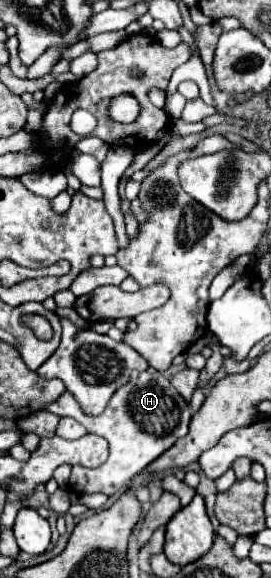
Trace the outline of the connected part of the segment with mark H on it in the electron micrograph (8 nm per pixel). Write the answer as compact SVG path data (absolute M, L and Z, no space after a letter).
M154 369L142 371L136 383L122 385L112 395L106 411L98 417L86 415L82 411L82 407L78 405L78 401L74 399L74 395L70 395L68 391L64 391L54 403L50 403L50 407L44 407L44 409L52 411L60 417L64 417L64 415L72 417L78 423L82 423L86 427L86 431L98 433L100 437L104 437L108 441L110 455L104 465L100 465L96 469L86 469L86 467L74 465L72 475L70 475L70 485L74 491L106 493L110 496L108 507L120 498L119 492L128 487L128 483L132 481L132 477L136 473L140 473L148 463L152 463L158 455L162 455L168 447L172 447L176 443L176 439L180 439L188 433L188 423L192 417L188 411L188 403L178 395L178 391L174 391L170 381Z

